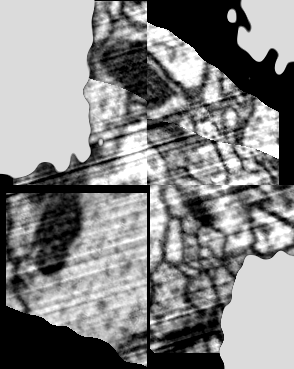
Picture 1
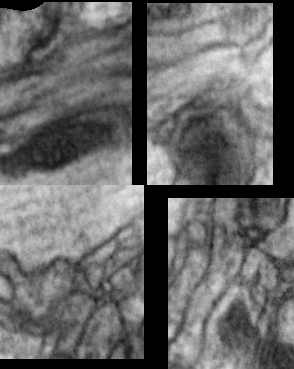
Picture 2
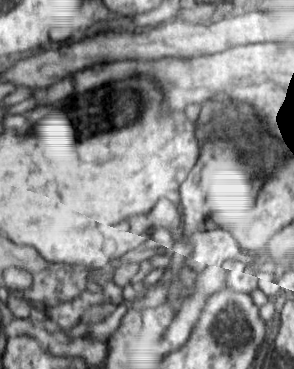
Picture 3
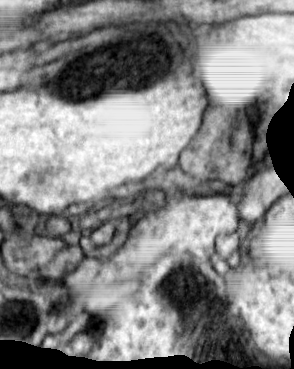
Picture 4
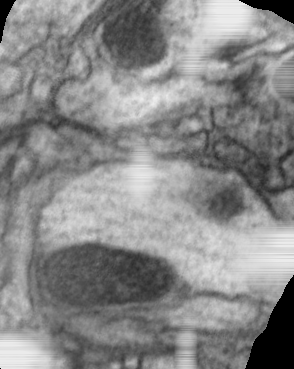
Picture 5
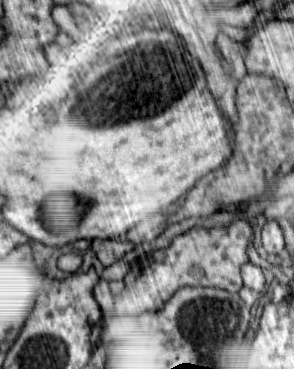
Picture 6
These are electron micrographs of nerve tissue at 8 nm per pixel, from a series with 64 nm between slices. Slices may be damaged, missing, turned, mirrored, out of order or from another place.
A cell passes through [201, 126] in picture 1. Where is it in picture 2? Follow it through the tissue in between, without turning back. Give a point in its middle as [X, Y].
[269, 278]

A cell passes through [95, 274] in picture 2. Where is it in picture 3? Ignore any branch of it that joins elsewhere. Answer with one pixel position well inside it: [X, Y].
[123, 277]

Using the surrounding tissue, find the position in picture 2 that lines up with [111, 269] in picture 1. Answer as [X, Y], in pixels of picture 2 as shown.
[53, 207]

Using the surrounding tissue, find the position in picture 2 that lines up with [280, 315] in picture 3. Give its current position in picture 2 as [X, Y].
[282, 317]

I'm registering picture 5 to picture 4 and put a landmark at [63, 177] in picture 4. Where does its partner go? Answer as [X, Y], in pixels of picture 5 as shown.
[203, 194]

